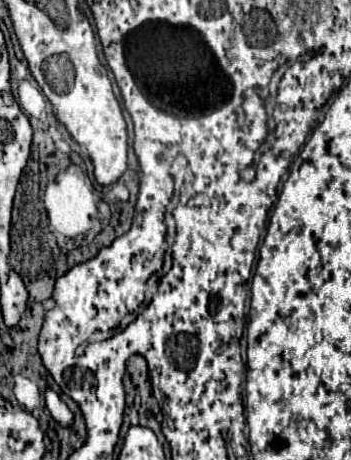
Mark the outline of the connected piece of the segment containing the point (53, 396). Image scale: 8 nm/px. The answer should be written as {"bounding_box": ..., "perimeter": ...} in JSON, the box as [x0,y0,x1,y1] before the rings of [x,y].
{"bounding_box":[44,388,72,426],"perimeter":[[[46,388],[44,396],[46,396],[46,406],[48,406],[52,418],[54,418],[58,424],[62,424],[62,426],[70,426],[70,424],[72,424],[72,412],[70,412],[68,406],[60,400],[60,396],[56,394],[54,390],[50,390],[50,388]]]}

